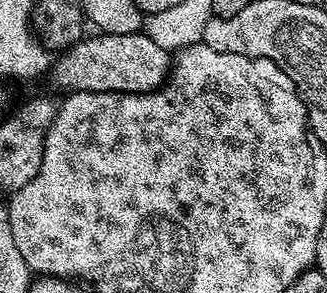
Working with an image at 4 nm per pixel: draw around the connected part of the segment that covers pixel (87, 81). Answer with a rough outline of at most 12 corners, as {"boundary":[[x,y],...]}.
{"boundary":[[93,34],[60,53],[70,92],[153,92],[171,53],[135,34]]}

